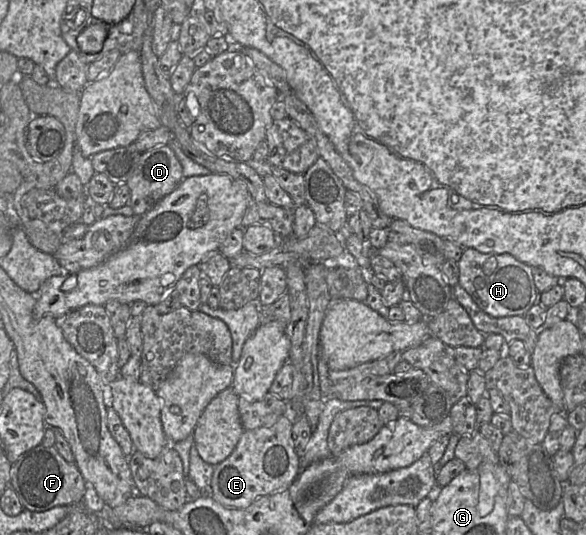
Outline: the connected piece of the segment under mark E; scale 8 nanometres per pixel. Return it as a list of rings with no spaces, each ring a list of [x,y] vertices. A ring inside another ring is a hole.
[[[285,414],[271,427],[243,430],[234,451],[214,467],[211,496],[220,504],[246,508],[256,499],[287,489],[300,474],[300,458],[294,449],[292,415]]]

